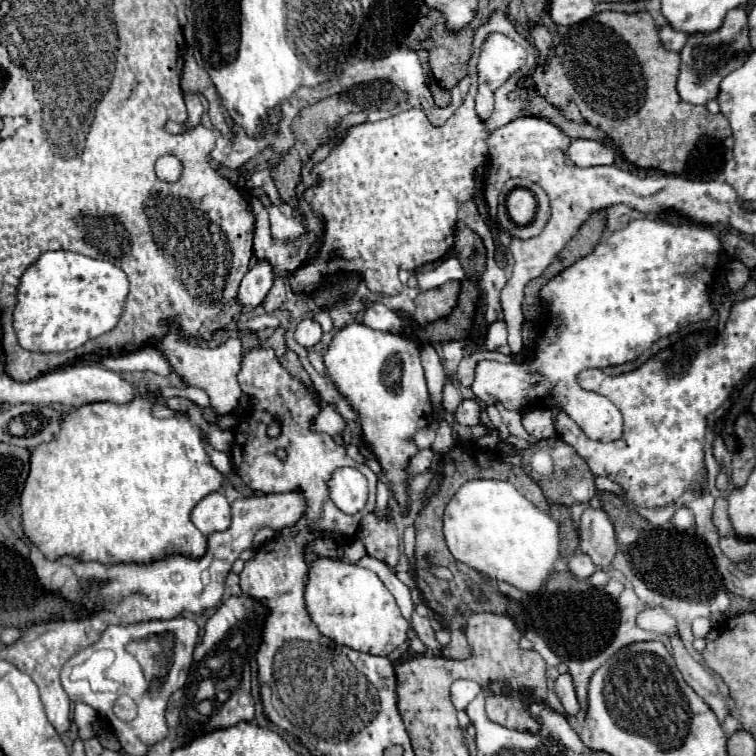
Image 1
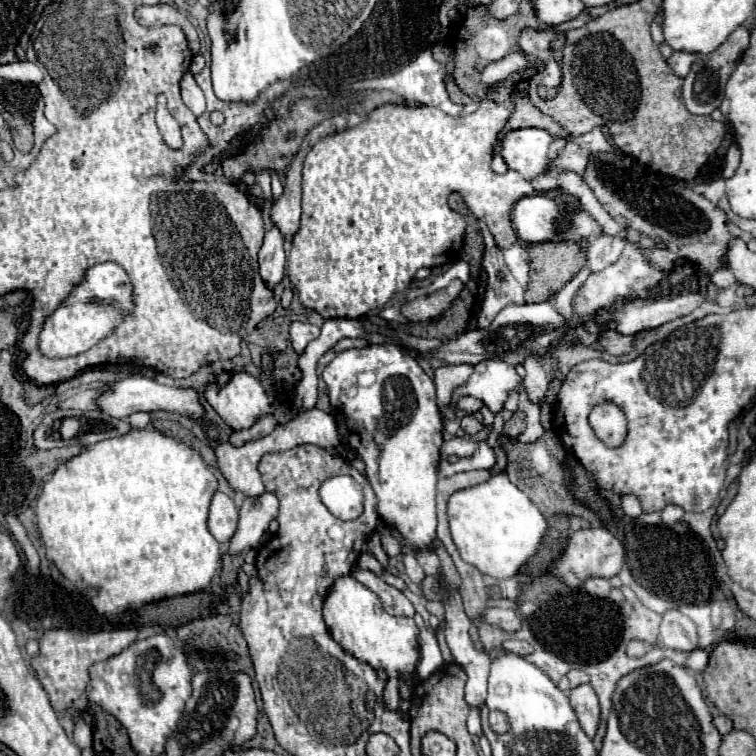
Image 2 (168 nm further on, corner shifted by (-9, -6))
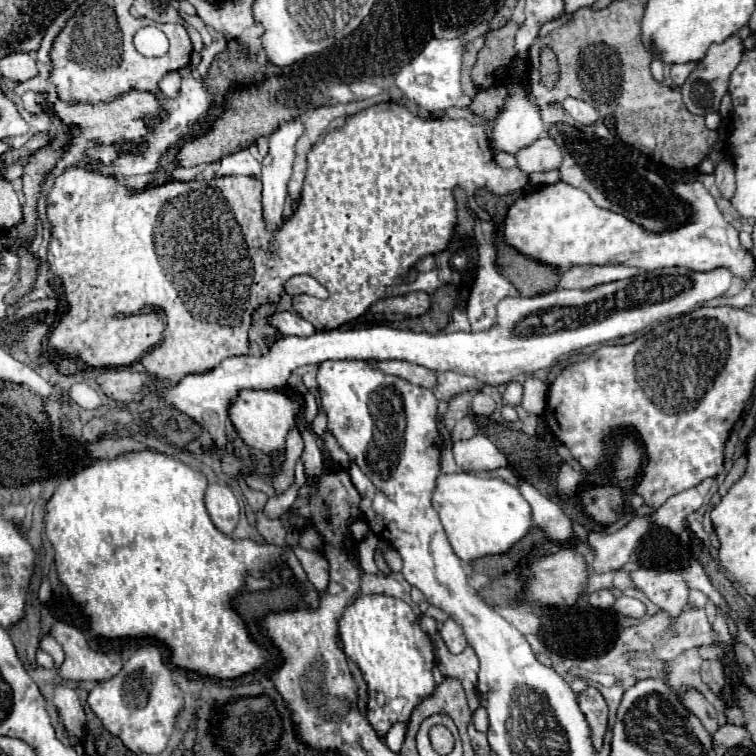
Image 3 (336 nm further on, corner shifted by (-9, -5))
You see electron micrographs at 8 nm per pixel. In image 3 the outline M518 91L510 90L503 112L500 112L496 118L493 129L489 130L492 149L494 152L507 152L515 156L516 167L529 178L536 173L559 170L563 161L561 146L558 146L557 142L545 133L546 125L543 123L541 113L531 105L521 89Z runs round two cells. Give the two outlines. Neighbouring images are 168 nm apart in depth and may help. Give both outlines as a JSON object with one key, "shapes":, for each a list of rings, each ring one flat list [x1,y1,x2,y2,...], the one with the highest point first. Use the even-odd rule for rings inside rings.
{"shapes":[[[521,89,518,91,510,90,503,112,496,118,493,129,489,130,494,152,516,156,546,134,541,113,531,105]],[[545,134,534,145,520,150,515,156,516,167,526,175,533,177,536,173,549,173,559,170,562,161,562,149,551,136]]]}

